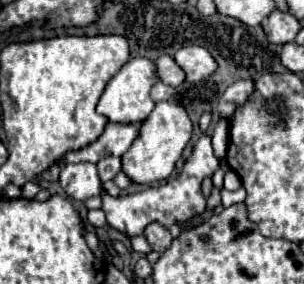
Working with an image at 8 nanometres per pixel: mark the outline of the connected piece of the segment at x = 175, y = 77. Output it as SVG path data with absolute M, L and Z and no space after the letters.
M170 55L158 57L156 65L158 65L158 77L162 79L162 83L172 85L172 87L178 87L178 85L184 83L186 73L178 67L178 63L174 61L174 57L170 57Z

